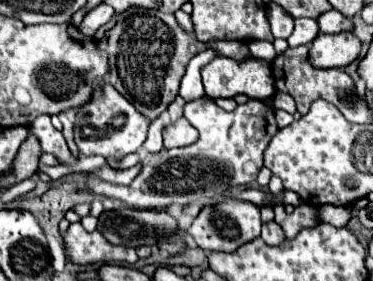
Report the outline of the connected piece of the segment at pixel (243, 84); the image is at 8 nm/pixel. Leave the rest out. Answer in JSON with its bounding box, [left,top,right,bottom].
[201,56,275,100]

